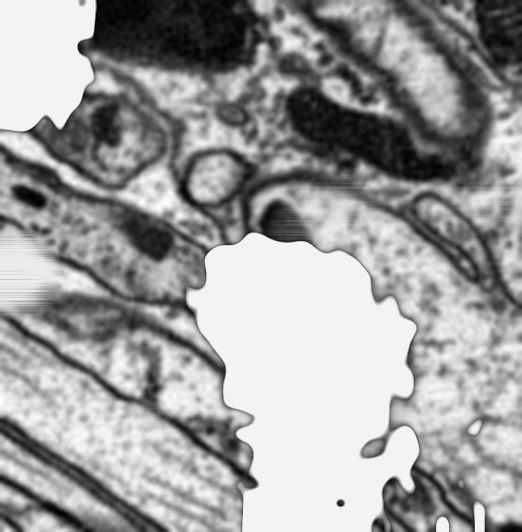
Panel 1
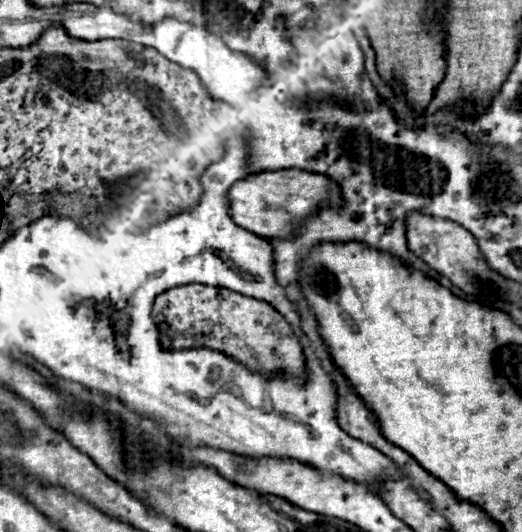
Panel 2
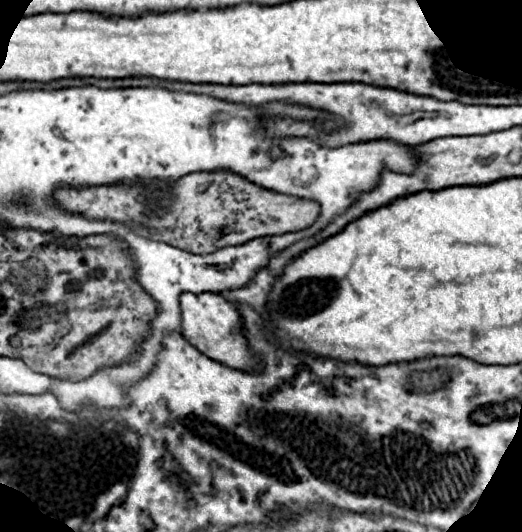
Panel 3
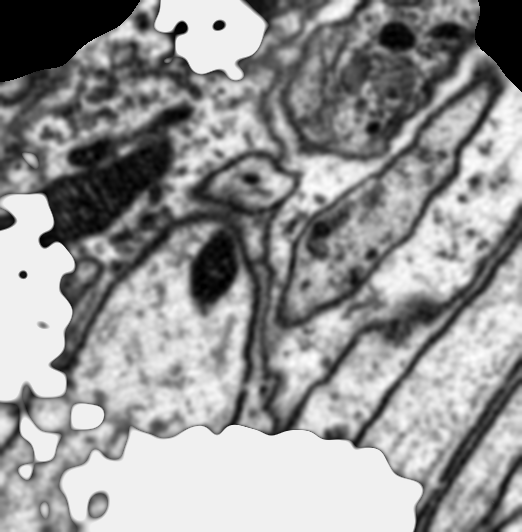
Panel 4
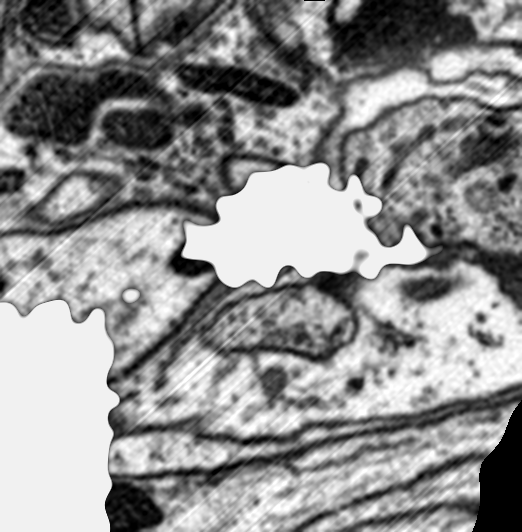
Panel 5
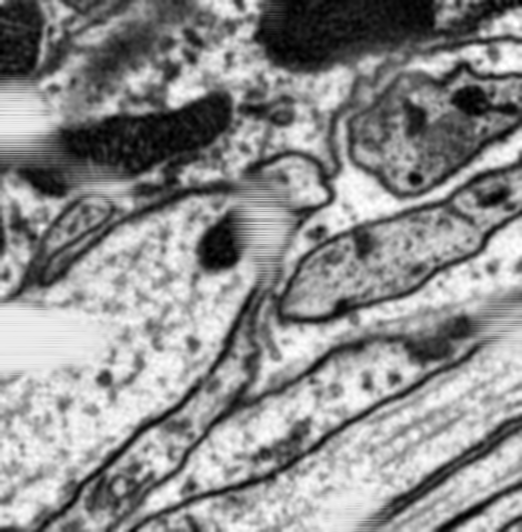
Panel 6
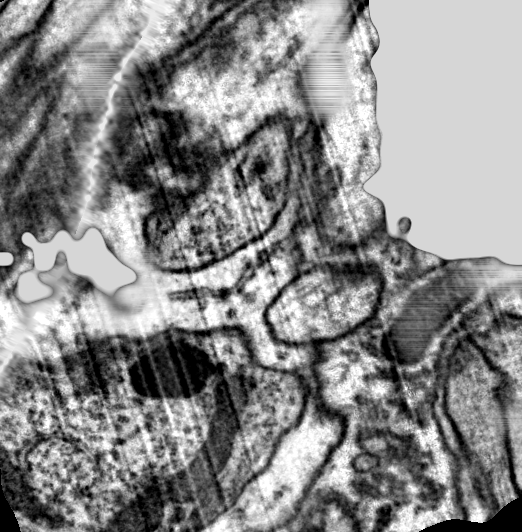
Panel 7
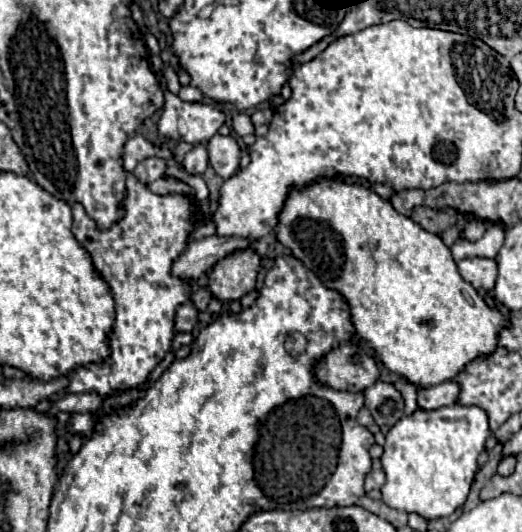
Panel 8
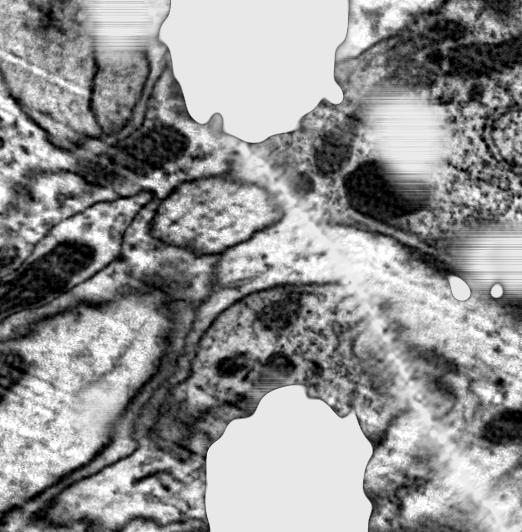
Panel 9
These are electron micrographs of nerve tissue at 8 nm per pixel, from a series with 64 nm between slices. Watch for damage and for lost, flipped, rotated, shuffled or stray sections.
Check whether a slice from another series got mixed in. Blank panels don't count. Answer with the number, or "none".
8

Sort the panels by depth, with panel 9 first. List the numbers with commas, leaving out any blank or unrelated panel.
9, 7, 2, 5, 3, 4, 6, 1

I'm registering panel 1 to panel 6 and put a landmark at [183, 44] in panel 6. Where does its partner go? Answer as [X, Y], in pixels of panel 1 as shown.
[338, 44]

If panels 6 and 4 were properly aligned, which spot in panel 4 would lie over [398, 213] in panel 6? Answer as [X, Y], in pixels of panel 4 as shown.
[370, 168]

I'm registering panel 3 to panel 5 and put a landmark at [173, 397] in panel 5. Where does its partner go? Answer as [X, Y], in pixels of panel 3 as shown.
[379, 162]

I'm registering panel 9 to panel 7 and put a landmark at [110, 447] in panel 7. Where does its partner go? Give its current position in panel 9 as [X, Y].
[468, 140]

